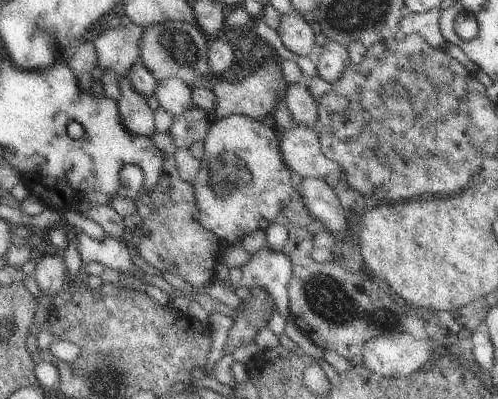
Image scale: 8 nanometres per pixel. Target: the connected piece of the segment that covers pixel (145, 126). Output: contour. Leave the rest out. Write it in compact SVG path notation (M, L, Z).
M127 74L120 76L120 87L122 93L117 102L127 130L134 135L144 137L156 134L155 116L153 110L147 105L146 96L136 91Z

